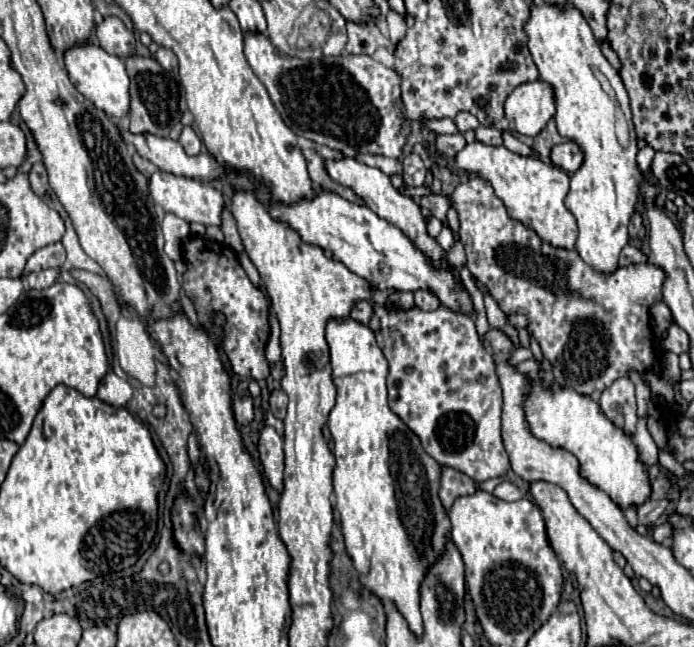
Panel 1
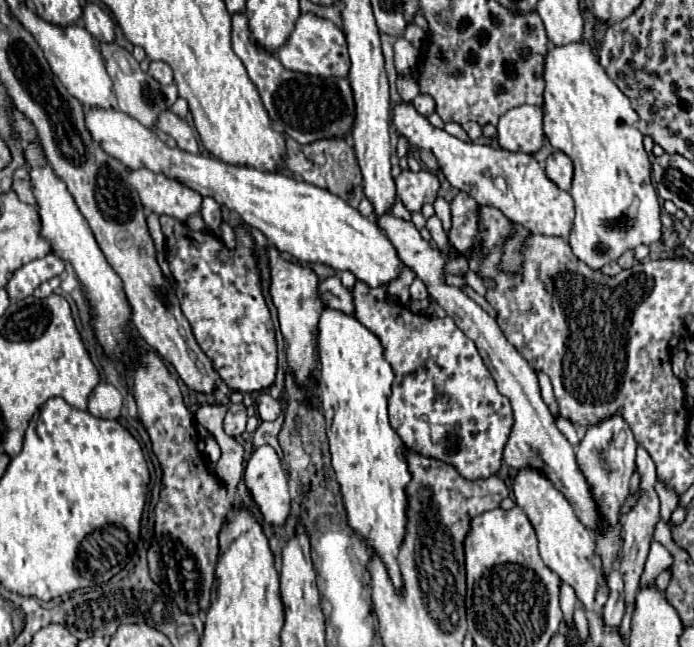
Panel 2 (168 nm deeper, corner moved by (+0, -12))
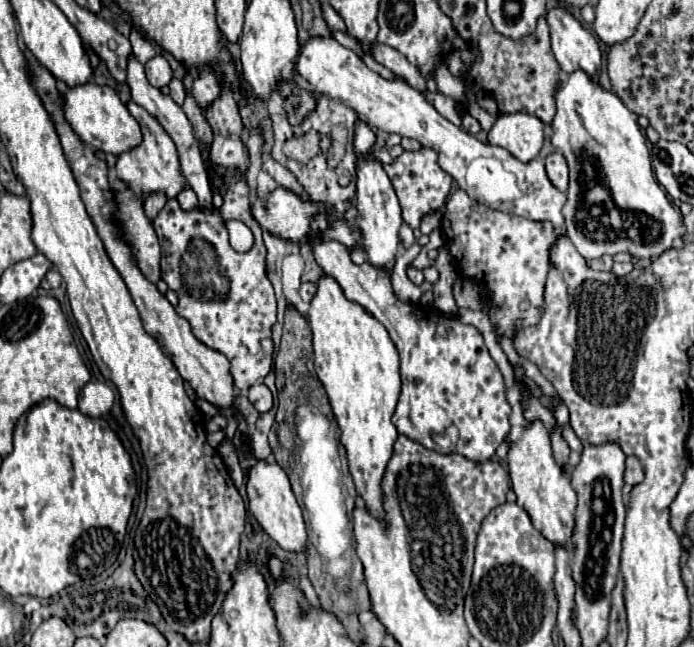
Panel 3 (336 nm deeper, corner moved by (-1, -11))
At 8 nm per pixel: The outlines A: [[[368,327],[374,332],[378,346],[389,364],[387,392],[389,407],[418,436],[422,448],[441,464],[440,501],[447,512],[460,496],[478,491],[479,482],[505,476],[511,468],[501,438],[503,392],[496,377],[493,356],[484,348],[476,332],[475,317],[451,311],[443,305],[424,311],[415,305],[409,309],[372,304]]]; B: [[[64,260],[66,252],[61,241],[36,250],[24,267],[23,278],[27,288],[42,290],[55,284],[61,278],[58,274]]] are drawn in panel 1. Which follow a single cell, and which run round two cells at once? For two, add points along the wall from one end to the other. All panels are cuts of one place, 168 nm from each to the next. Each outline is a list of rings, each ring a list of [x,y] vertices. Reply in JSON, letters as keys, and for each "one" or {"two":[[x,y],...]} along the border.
{"A":{"two":[[441,465],[449,465],[463,471],[478,482]]},"B":{"two":[[60,270],[55,267],[47,267],[31,272],[25,279]]}}

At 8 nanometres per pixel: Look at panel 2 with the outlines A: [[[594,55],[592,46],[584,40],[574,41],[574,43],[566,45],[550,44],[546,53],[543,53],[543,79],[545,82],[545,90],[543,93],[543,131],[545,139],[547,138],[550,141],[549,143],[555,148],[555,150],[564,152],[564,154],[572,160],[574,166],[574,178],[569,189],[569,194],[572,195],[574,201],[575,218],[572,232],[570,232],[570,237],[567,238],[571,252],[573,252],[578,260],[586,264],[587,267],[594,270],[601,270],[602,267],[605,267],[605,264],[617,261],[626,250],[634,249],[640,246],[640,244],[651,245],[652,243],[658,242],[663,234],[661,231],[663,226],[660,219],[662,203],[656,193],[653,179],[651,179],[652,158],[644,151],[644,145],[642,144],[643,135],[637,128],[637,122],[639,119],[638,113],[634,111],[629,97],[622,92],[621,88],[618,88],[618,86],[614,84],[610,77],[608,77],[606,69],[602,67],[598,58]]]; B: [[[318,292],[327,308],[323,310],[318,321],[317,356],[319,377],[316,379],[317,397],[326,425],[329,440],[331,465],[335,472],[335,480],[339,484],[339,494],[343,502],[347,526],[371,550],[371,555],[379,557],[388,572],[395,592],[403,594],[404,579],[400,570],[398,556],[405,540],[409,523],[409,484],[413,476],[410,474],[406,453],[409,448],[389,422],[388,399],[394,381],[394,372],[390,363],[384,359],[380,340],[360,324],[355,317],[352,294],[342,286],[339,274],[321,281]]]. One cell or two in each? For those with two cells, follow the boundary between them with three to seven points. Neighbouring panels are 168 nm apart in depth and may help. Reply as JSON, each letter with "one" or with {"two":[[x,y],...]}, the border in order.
{"A":"one","B":{"two":[[327,307],[332,307],[354,317]]}}

